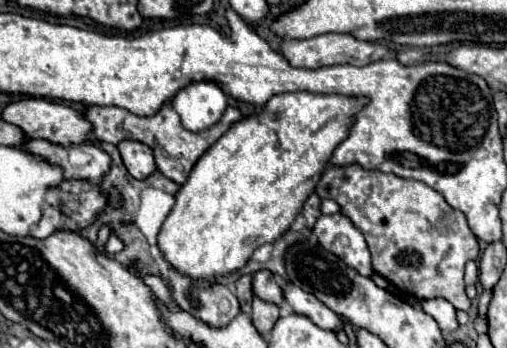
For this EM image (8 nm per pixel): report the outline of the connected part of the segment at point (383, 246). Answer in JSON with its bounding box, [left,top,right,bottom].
[316,164,480,310]

